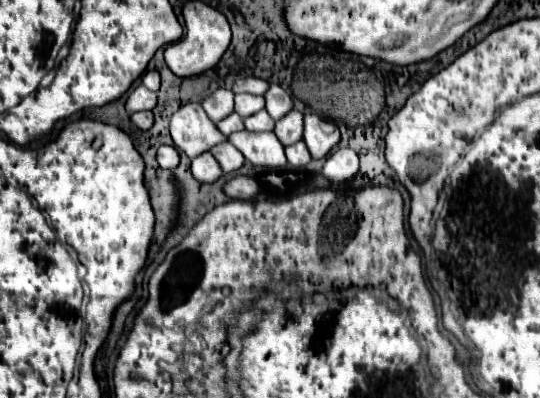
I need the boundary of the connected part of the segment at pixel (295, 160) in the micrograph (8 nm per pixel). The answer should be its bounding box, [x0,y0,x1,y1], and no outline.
[286,141,312,167]

